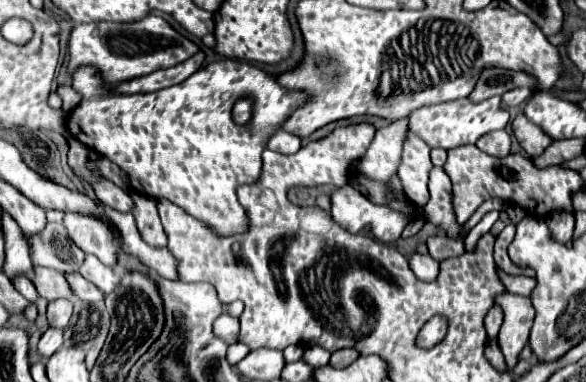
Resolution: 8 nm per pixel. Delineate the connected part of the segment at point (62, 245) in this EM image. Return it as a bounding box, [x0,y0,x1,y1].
[22,221,84,273]

